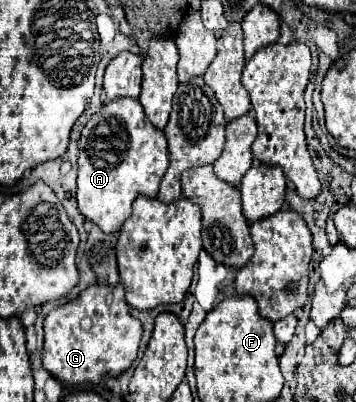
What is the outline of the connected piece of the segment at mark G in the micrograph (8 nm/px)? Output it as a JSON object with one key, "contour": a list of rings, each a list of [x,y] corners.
{"contour":[[[95,284],[95,286],[89,286],[87,290],[83,290],[79,294],[79,298],[67,302],[65,306],[53,308],[45,316],[45,342],[43,342],[41,366],[53,378],[57,378],[63,386],[77,386],[77,384],[85,384],[85,382],[95,384],[105,376],[115,378],[121,372],[125,372],[133,364],[133,360],[137,358],[141,334],[143,334],[141,322],[129,314],[123,284],[119,284],[117,288]]]}

